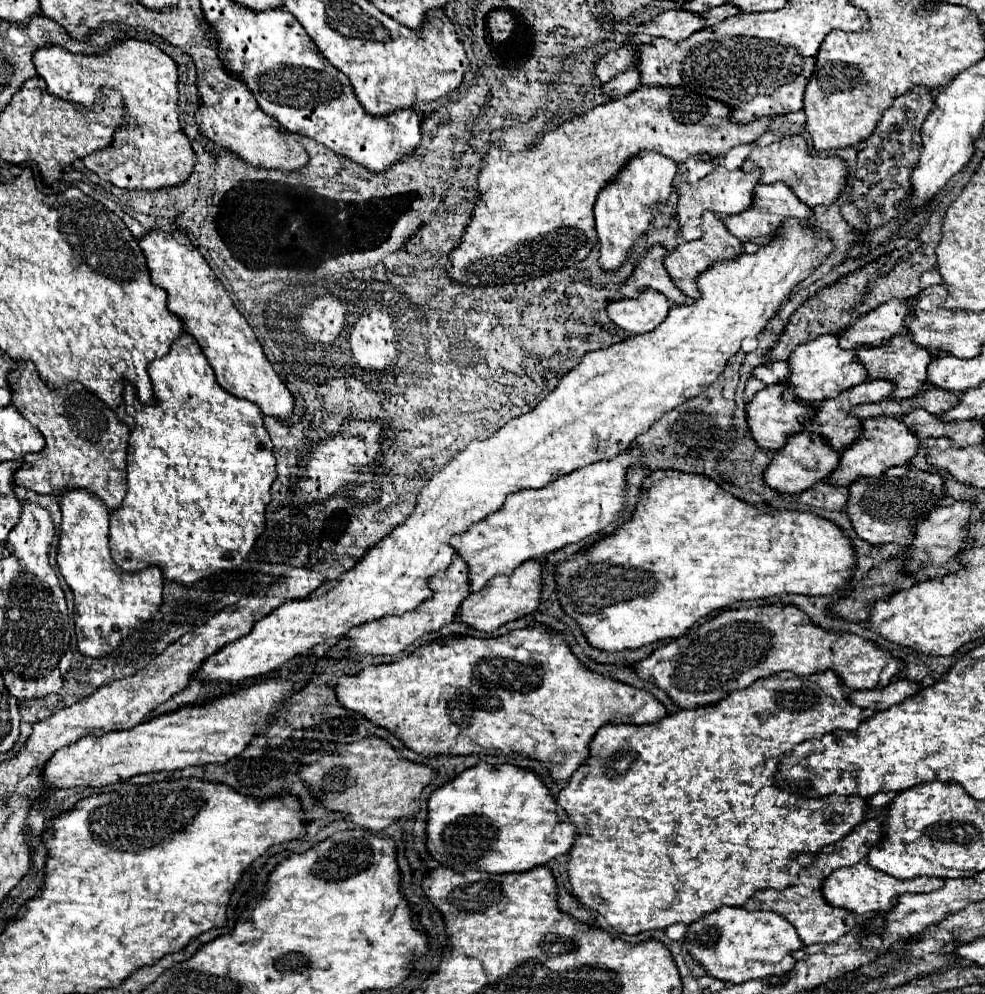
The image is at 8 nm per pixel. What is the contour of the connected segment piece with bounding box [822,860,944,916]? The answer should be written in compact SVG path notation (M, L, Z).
M862 860L862 862L854 864L854 866L834 870L822 884L822 896L830 906L846 908L854 916L864 916L864 914L872 914L872 912L890 910L890 906L894 906L894 900L898 900L898 896L902 892L932 892L932 890L942 888L942 884L944 884L944 880L930 878L930 876L898 880L898 878L894 878L890 874L878 872L878 870L870 868L870 866L866 866L866 862Z

